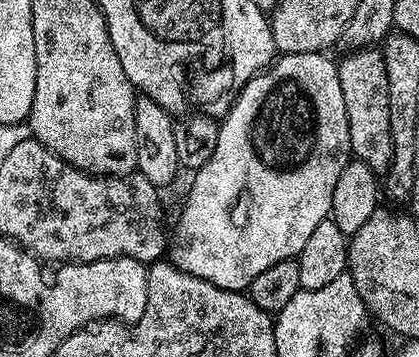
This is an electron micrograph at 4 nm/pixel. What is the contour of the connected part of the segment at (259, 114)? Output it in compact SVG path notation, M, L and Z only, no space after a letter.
M285 53L277 56L272 64L268 66L264 72L254 75L254 79L250 79L250 83L246 83L242 87L242 91L236 97L235 103L230 107L230 111L219 122L220 130L218 131L218 143L214 147L214 155L210 155L210 163L206 163L206 167L195 170L192 186L188 189L188 198L184 201L184 206L180 209L180 218L176 221L176 230L173 228L170 233L170 244L166 254L167 260L172 262L174 267L178 267L182 271L186 271L190 275L194 275L198 279L206 279L206 283L214 283L219 289L234 289L237 291L247 290L250 283L254 283L254 279L258 279L258 275L262 275L262 271L266 271L266 267L274 267L274 263L282 263L283 261L291 261L299 257L302 247L306 247L306 239L310 239L314 227L318 227L318 223L329 220L332 212L332 200L334 199L334 186L338 184L338 175L342 175L342 171L348 166L348 162L352 157L352 148L350 147L350 127L346 123L346 102L342 100L342 83L338 83L338 75L336 74L337 62L331 61L328 55L324 53Z

